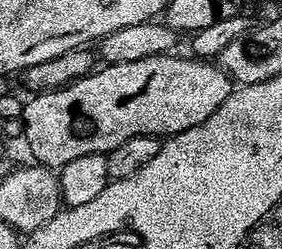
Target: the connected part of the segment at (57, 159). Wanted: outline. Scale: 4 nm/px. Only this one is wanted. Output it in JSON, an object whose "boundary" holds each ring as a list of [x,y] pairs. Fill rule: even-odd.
{"boundary":[[[178,56],[106,65],[66,89],[31,96],[21,121],[26,124],[24,141],[30,144],[33,160],[61,171],[72,159],[111,153],[128,139],[169,139],[212,119],[236,91],[235,82],[217,64]]]}

